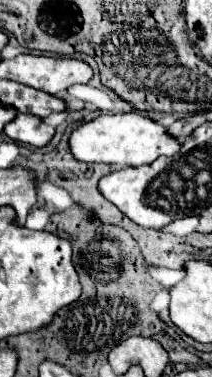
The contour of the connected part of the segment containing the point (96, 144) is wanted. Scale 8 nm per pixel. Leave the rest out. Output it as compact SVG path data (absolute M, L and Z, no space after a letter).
M135 111L123 113L123 115L107 115L107 113L103 115L101 113L93 121L83 123L71 131L69 149L75 155L75 159L81 163L107 163L107 165L115 165L115 167L141 167L141 165L153 163L161 155L165 155L165 157L175 155L175 151L179 151L179 141L171 139L163 125L157 125L153 119L137 115Z

